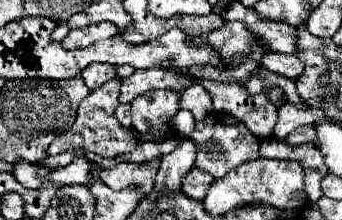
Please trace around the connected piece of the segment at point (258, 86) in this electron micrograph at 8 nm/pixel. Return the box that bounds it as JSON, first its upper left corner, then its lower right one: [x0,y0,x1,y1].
[244,68,308,110]

